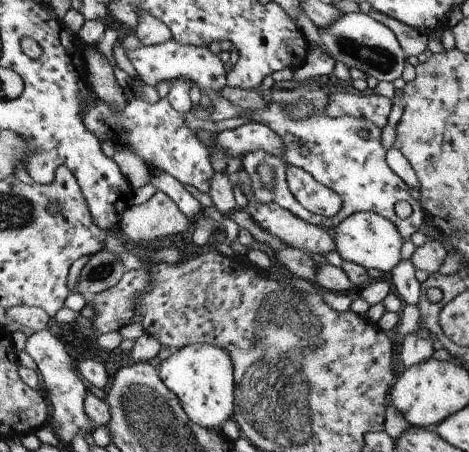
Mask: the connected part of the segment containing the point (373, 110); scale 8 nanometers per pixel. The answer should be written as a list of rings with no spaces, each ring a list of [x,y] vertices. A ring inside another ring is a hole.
[[[337,90],[328,97],[326,111],[332,118],[353,116],[371,120],[377,127],[387,125],[387,117],[391,111],[393,100],[375,92],[367,95],[343,93]]]

